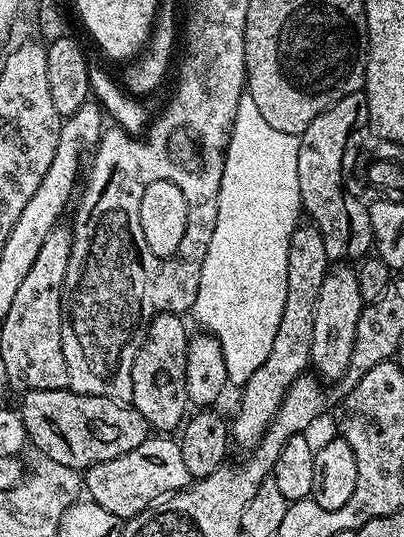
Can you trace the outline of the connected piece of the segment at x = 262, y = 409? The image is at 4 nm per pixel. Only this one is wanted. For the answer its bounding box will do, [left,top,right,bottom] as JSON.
[231,222,331,450]

